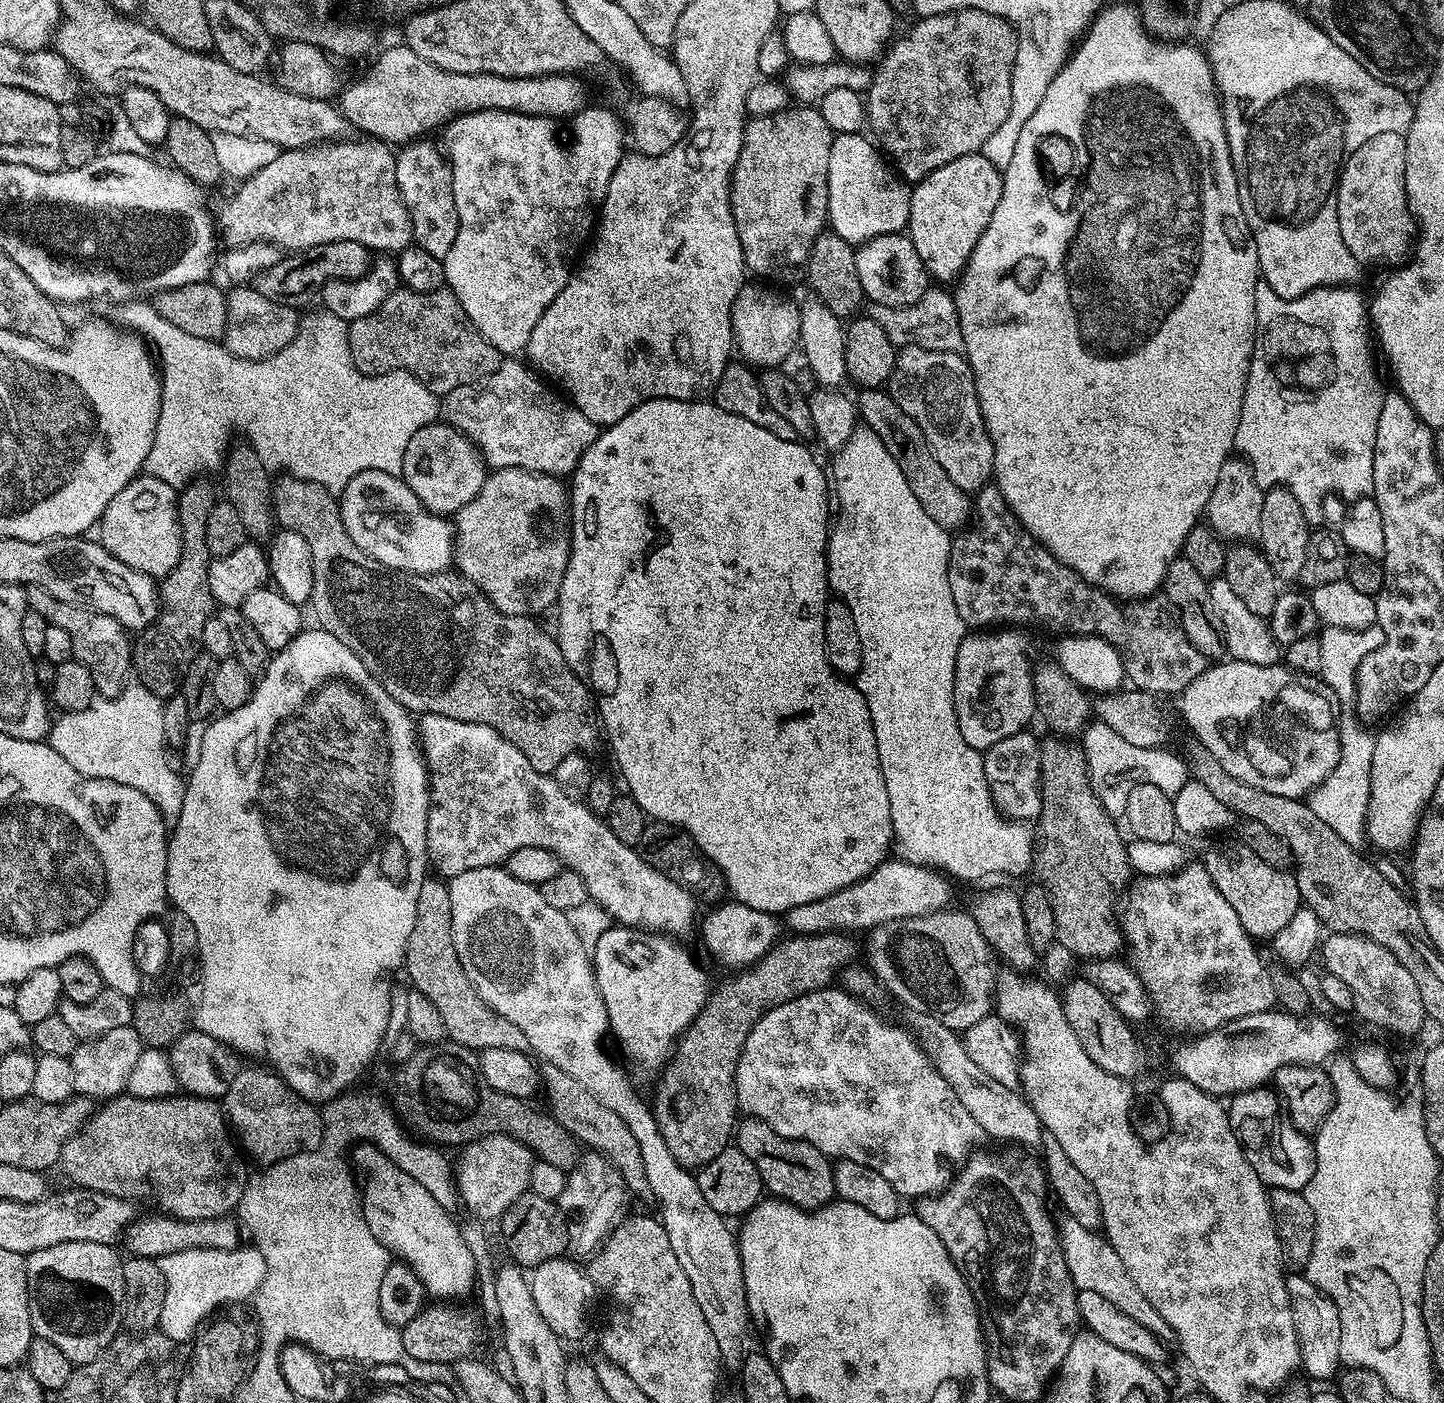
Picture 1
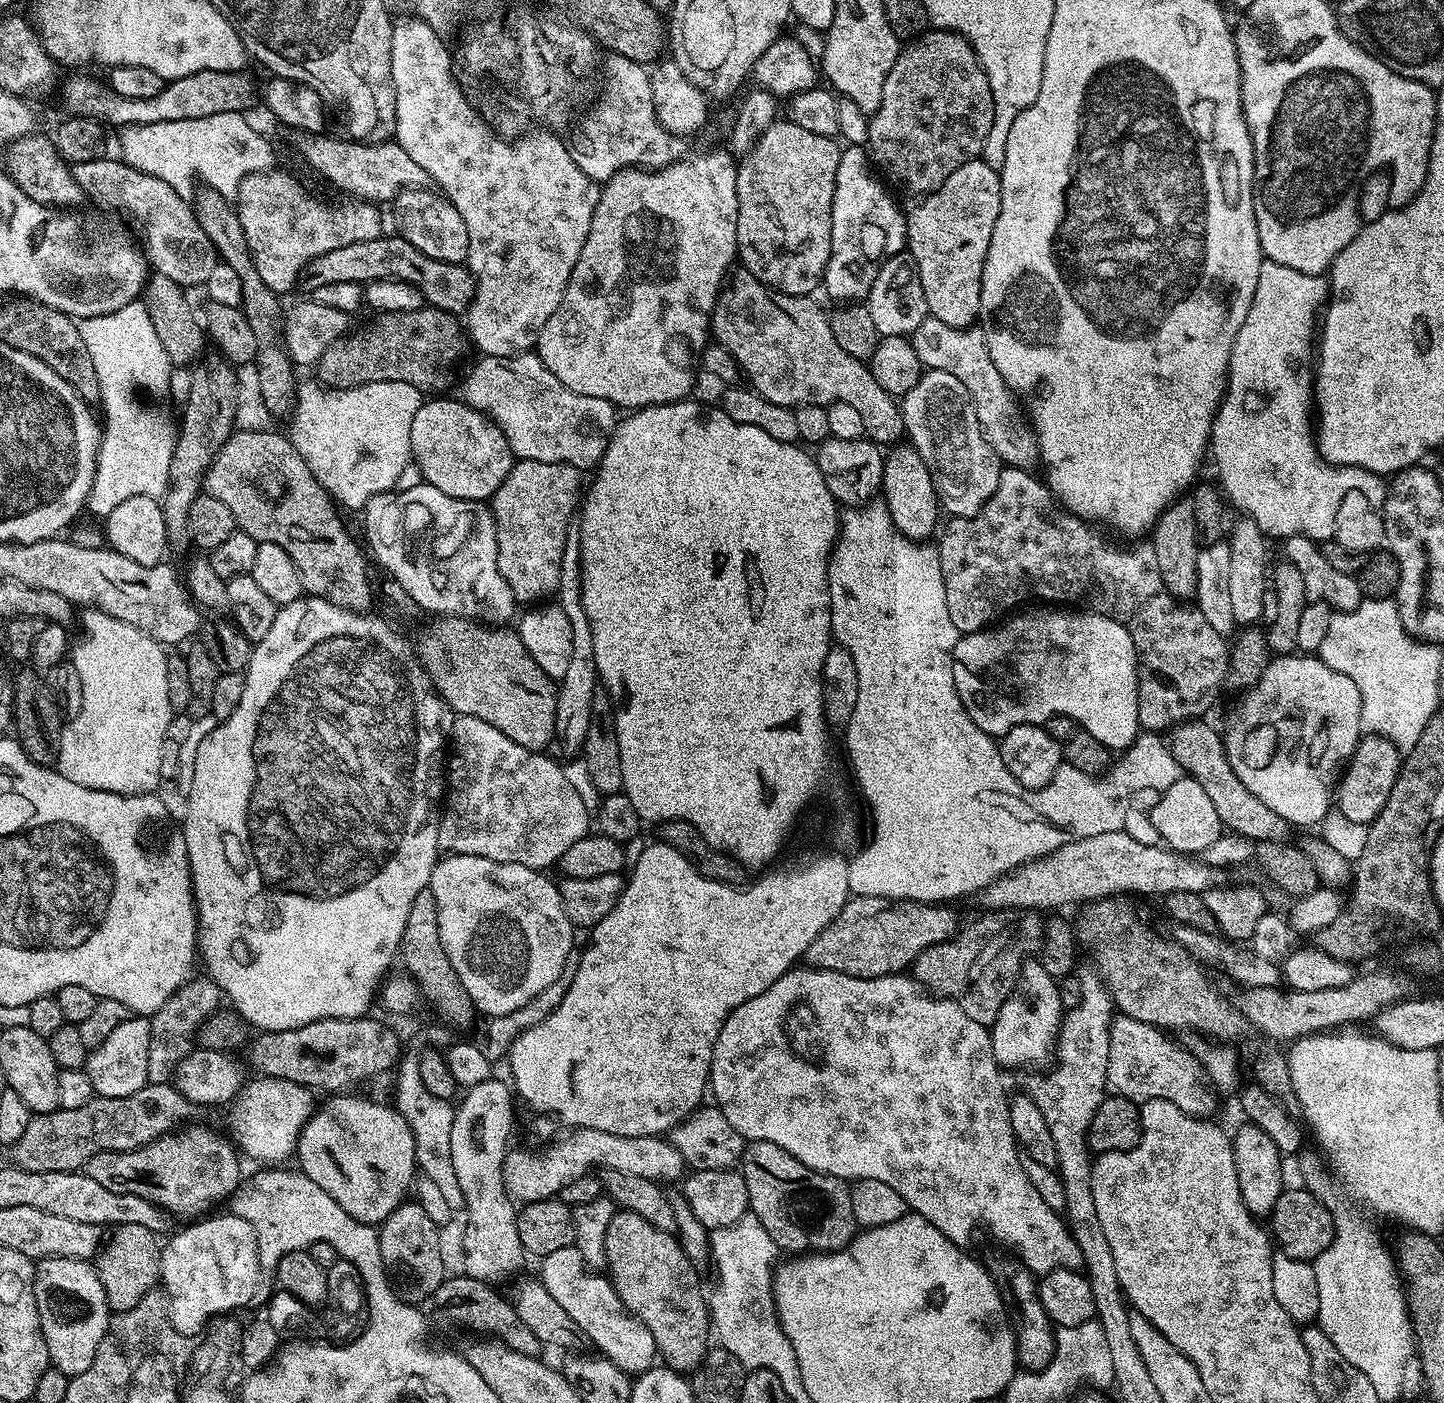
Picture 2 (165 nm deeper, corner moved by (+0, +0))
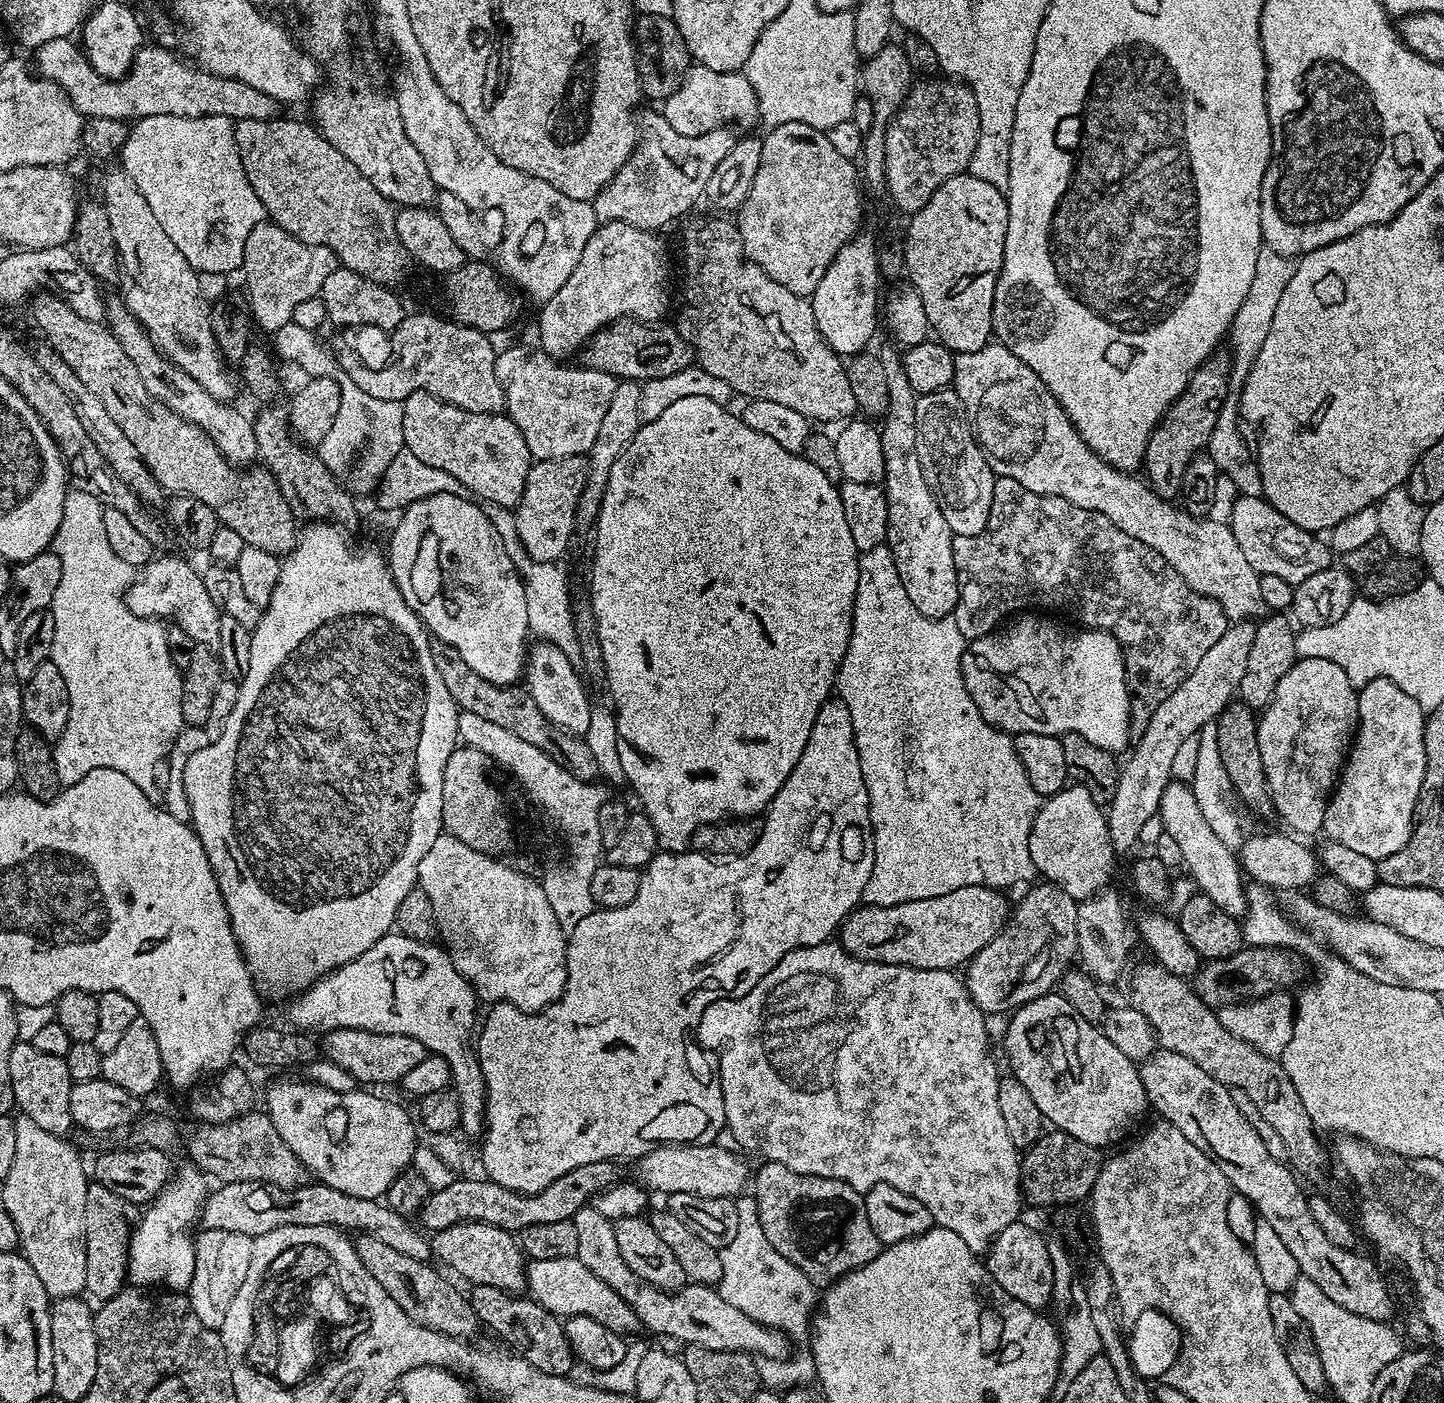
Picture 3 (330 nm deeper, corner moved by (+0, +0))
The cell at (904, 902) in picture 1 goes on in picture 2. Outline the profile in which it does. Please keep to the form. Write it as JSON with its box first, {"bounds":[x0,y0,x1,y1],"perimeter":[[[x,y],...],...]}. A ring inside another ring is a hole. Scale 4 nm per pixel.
{"bounds":[978,831,1226,912],"perimeter":[[[1126,831],[1107,832],[1063,844],[1061,848],[1054,850],[1048,856],[1031,860],[1028,864],[1023,864],[1021,868],[1015,868],[1013,872],[1008,872],[987,884],[985,888],[981,888],[978,899],[980,899],[981,909],[989,912],[1001,912],[1007,908],[1060,910],[1063,904],[1076,904],[1079,900],[1084,900],[1083,902],[1106,900],[1124,894],[1120,892],[1138,892],[1142,896],[1159,896],[1159,898],[1165,898],[1174,891],[1192,891],[1203,894],[1206,890],[1223,885],[1224,875],[1226,875],[1225,869],[1205,864],[1188,854],[1173,852],[1167,846],[1143,845],[1136,842]]]}

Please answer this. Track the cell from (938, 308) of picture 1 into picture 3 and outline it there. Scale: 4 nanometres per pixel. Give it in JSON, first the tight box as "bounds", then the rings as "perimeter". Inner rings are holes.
{"bounds":[951,342,1269,621],"perimeter":[[[990,342],[982,346],[982,350],[959,353],[954,362],[951,387],[963,402],[964,415],[976,437],[976,443],[984,451],[986,462],[997,476],[1014,478],[1014,482],[1026,486],[1026,490],[1034,490],[1034,494],[1066,498],[1066,502],[1082,506],[1082,510],[1106,514],[1106,518],[1110,518],[1118,530],[1123,530],[1125,534],[1130,534],[1130,538],[1138,538],[1138,542],[1146,542],[1146,546],[1158,550],[1158,554],[1162,554],[1162,558],[1166,558],[1166,562],[1170,562],[1170,566],[1182,574],[1190,590],[1198,590],[1198,594],[1206,598],[1214,598],[1214,602],[1218,602],[1218,606],[1222,606],[1228,615],[1229,621],[1255,621],[1269,615],[1266,602],[1262,602],[1261,575],[1242,554],[1227,523],[1223,519],[1190,515],[1183,507],[1163,500],[1141,477],[1140,481],[1136,474],[1124,472],[1098,458],[1098,454],[1086,446],[1073,426],[1072,419],[1062,410],[1054,394],[1050,394],[1042,378],[1038,378],[1038,374],[1034,374],[1034,370],[1030,370],[1030,366],[1026,366],[1026,362],[1022,362],[1022,358],[1018,358],[1018,354],[1014,354],[1006,345]]]}

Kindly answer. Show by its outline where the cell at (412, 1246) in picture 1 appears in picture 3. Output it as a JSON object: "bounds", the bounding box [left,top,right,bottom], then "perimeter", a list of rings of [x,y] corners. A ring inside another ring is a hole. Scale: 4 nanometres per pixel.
{"bounds":[266,1078,418,1200],"perimeter":[[[300,1078],[280,1080],[268,1088],[266,1111],[282,1142],[298,1154],[305,1169],[311,1175],[313,1172],[319,1183],[354,1198],[379,1200],[394,1178],[411,1165],[418,1140],[417,1125],[414,1120],[412,1125],[407,1110],[372,1092],[375,1091],[337,1094]]]}

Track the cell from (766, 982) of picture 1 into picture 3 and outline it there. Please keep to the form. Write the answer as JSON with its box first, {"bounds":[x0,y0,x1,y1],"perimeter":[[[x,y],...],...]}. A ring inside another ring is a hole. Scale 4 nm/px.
{"bounds":[838,886,1010,970],"perimeter":[[[962,886],[938,898],[922,898],[887,908],[858,906],[838,929],[838,942],[851,956],[866,962],[910,966],[922,970],[956,970],[974,959],[1002,931],[1010,915],[1010,900],[999,888]]]}

